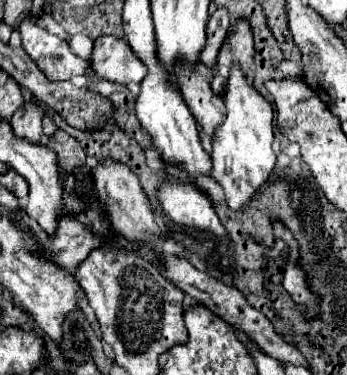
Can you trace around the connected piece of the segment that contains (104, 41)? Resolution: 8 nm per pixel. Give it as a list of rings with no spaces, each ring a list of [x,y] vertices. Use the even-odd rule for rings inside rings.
[[[99,36],[93,42],[91,70],[95,84],[115,82],[121,86],[139,84],[147,74],[147,68],[137,60],[129,44],[115,36]]]

